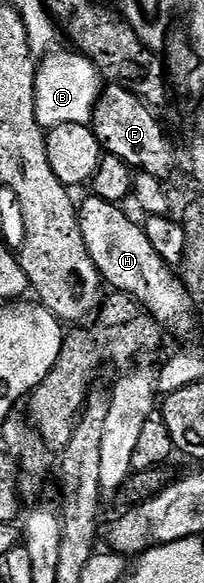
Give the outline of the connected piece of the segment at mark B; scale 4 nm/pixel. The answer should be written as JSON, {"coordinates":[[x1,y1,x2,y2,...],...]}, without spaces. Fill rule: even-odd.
{"coordinates":[[74,50,69,51,69,56,56,51,49,51,36,69,36,117,40,127,47,130,67,124,91,125,102,91,100,71,94,62]]}

